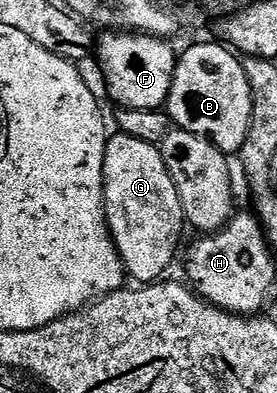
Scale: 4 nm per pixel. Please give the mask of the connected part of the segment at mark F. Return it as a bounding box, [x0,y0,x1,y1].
[94,31,178,109]

